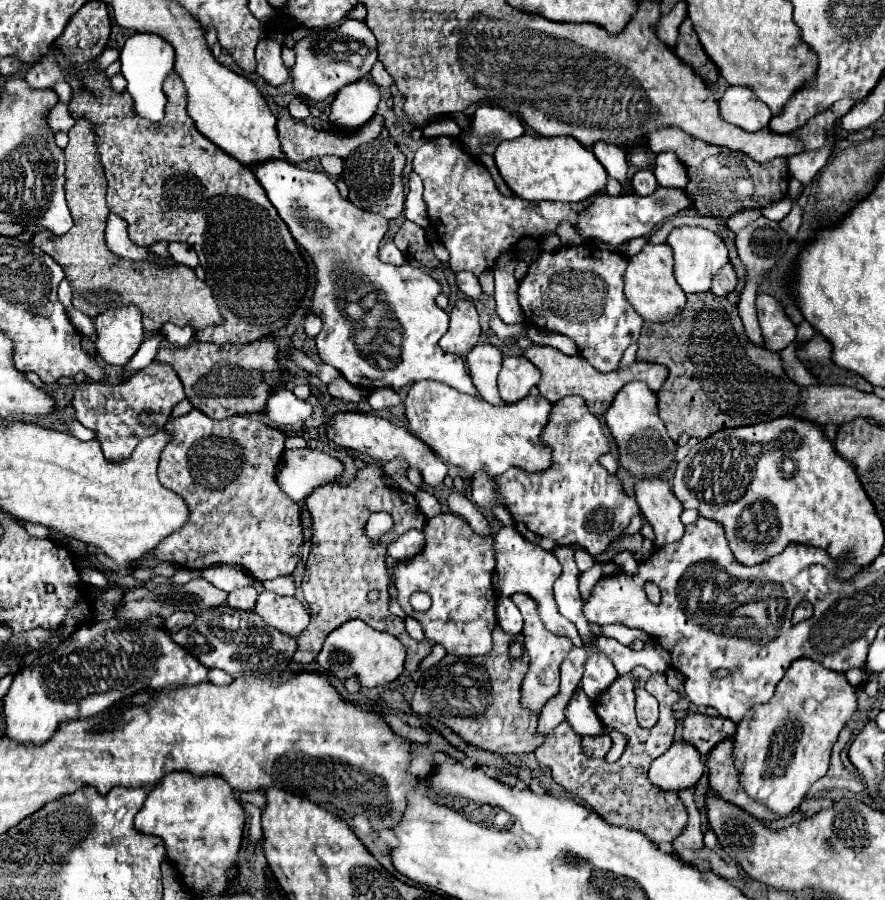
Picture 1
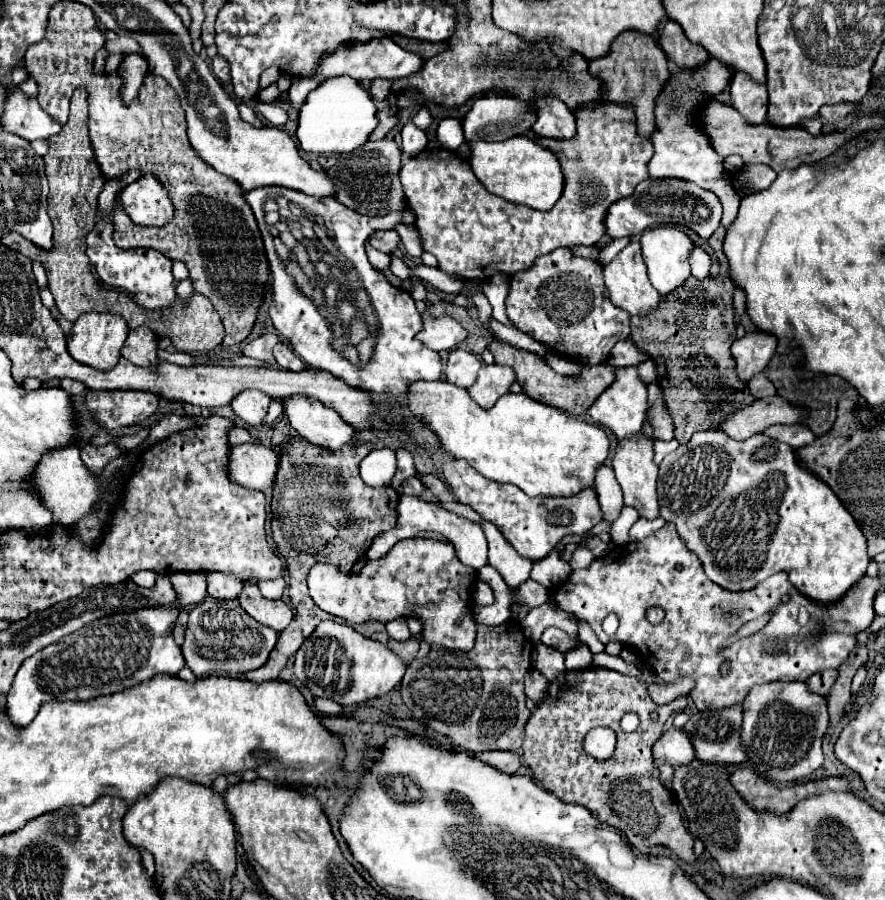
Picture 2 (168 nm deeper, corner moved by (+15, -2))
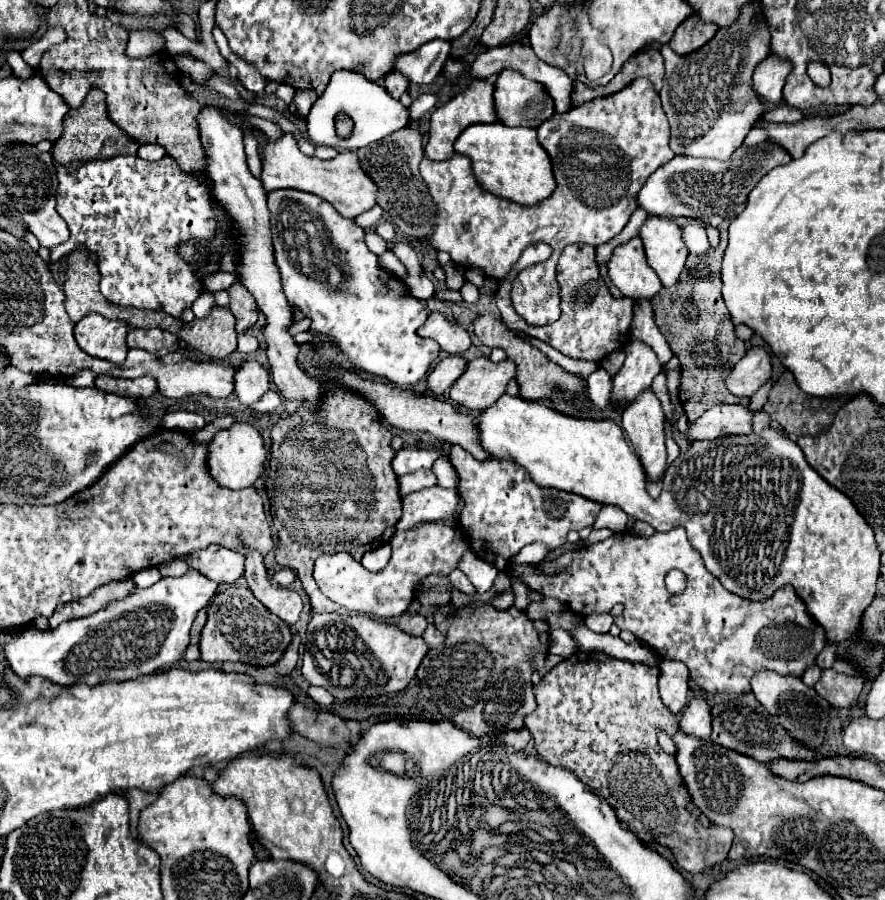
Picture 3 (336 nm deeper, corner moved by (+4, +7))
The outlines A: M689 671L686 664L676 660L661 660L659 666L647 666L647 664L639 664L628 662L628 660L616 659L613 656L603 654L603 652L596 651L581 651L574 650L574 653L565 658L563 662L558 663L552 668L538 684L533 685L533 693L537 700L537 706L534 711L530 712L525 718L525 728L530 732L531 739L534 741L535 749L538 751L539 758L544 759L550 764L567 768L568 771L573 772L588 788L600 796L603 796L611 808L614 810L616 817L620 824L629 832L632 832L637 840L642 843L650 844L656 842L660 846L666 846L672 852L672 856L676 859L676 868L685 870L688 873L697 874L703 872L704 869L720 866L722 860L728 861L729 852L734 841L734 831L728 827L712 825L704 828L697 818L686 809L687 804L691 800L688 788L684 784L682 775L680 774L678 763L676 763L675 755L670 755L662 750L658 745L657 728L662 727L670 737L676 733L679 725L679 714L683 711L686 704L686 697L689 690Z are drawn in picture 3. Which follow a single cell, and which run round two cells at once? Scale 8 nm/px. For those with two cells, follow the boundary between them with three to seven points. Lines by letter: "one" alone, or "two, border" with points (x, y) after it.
A: two, border (657, 666), (659, 699), (672, 714), (677, 716)

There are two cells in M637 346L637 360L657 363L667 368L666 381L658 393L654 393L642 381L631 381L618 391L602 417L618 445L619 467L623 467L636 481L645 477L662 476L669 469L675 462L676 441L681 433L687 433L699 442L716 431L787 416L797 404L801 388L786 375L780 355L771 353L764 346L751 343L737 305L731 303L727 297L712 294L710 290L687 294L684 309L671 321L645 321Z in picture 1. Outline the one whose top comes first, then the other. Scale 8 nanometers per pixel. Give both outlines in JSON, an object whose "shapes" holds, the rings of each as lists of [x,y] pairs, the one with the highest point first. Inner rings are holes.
{"shapes":[[[[710,290],[687,294],[684,309],[671,321],[645,321],[637,346],[637,360],[657,363],[667,368],[666,381],[657,394],[658,414],[669,437],[675,442],[681,433],[687,433],[699,442],[716,431],[772,421],[787,416],[797,404],[801,388],[786,375],[780,355],[751,343],[737,305],[727,297],[712,294]]],[[[631,381],[614,397],[608,411],[602,417],[619,450],[619,467],[637,480],[662,476],[675,462],[677,443],[669,437],[666,426],[658,414],[657,394],[642,381]]]]}

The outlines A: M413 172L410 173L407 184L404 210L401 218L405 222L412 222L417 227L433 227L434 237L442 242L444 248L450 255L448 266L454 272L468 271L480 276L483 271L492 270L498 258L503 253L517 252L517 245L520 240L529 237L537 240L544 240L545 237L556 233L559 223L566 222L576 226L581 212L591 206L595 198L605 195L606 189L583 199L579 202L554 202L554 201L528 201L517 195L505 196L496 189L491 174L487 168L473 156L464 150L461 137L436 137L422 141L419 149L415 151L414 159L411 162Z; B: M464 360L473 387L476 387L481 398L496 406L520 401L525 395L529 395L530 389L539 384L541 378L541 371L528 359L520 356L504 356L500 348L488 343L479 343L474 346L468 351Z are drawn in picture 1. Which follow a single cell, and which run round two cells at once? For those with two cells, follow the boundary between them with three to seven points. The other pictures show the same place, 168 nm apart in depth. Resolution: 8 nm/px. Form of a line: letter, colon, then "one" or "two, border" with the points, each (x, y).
A: two, border (413, 172), (420, 177), (422, 199), (426, 205), (430, 225)
B: two, border (503, 355), (496, 378), (496, 386), (499, 397), (507, 403)

